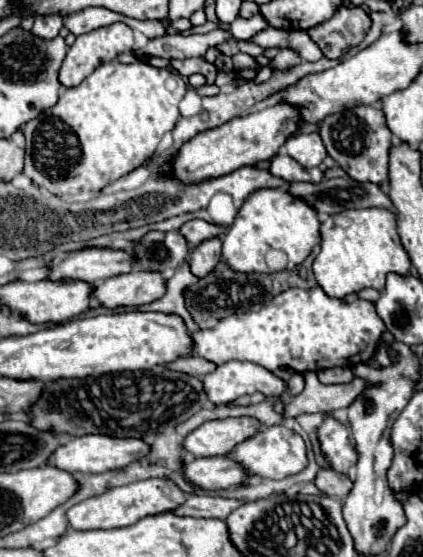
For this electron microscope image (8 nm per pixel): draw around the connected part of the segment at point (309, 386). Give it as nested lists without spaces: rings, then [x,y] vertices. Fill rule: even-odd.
[[[306,372],[306,388],[302,394],[298,394],[292,402],[286,404],[286,416],[300,416],[306,412],[336,412],[348,408],[354,398],[366,390],[368,382],[364,378],[354,378],[348,384],[336,384],[336,386],[324,386],[314,372]]]

